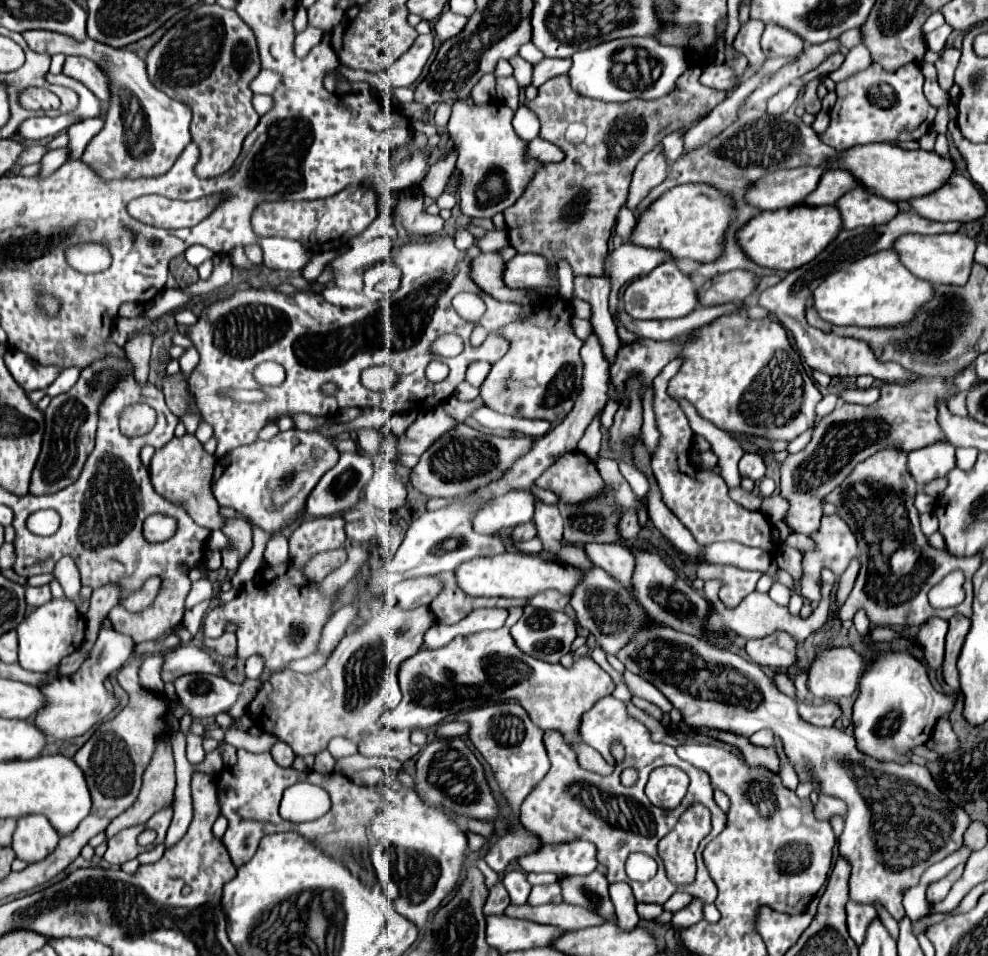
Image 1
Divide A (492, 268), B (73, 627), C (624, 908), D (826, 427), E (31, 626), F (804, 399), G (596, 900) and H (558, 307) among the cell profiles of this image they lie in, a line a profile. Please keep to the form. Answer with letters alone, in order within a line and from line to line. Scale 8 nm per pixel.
A H
B E
C
D
F
G

